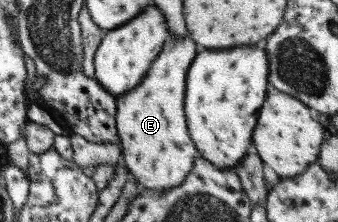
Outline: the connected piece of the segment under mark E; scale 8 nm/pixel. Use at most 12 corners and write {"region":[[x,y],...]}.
{"region":[[168,38],[115,98],[121,164],[177,187],[199,155],[184,124],[190,38]]}

